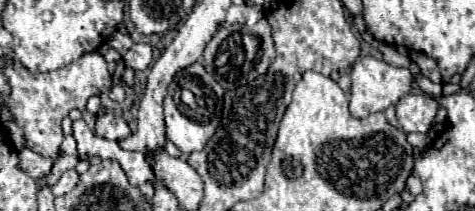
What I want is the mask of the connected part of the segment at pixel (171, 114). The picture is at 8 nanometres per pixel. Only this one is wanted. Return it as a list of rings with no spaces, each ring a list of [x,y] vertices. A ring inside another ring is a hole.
[[[173,87],[167,91],[163,105],[165,105],[167,139],[173,141],[181,149],[181,153],[201,151],[205,147],[205,143],[209,141],[209,137],[215,133],[215,125],[197,123],[197,121],[191,121],[189,117],[185,117],[173,101]]]

